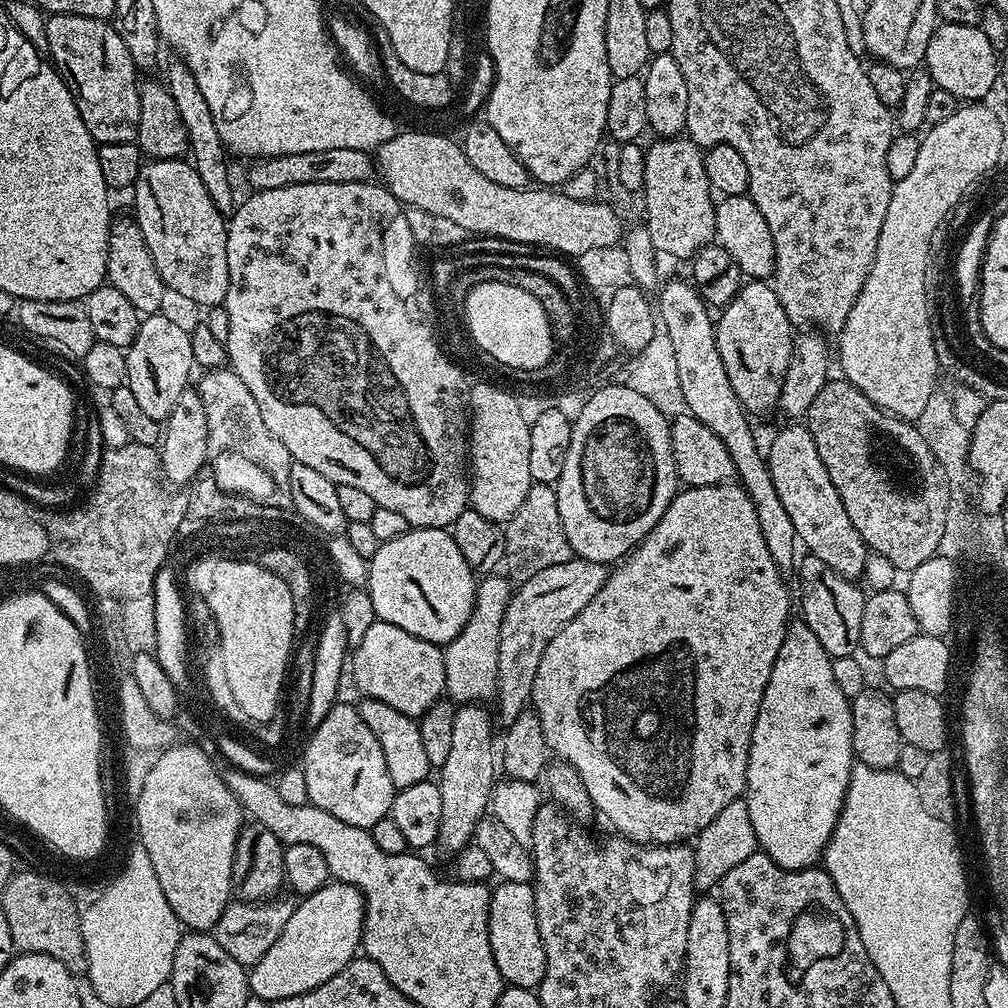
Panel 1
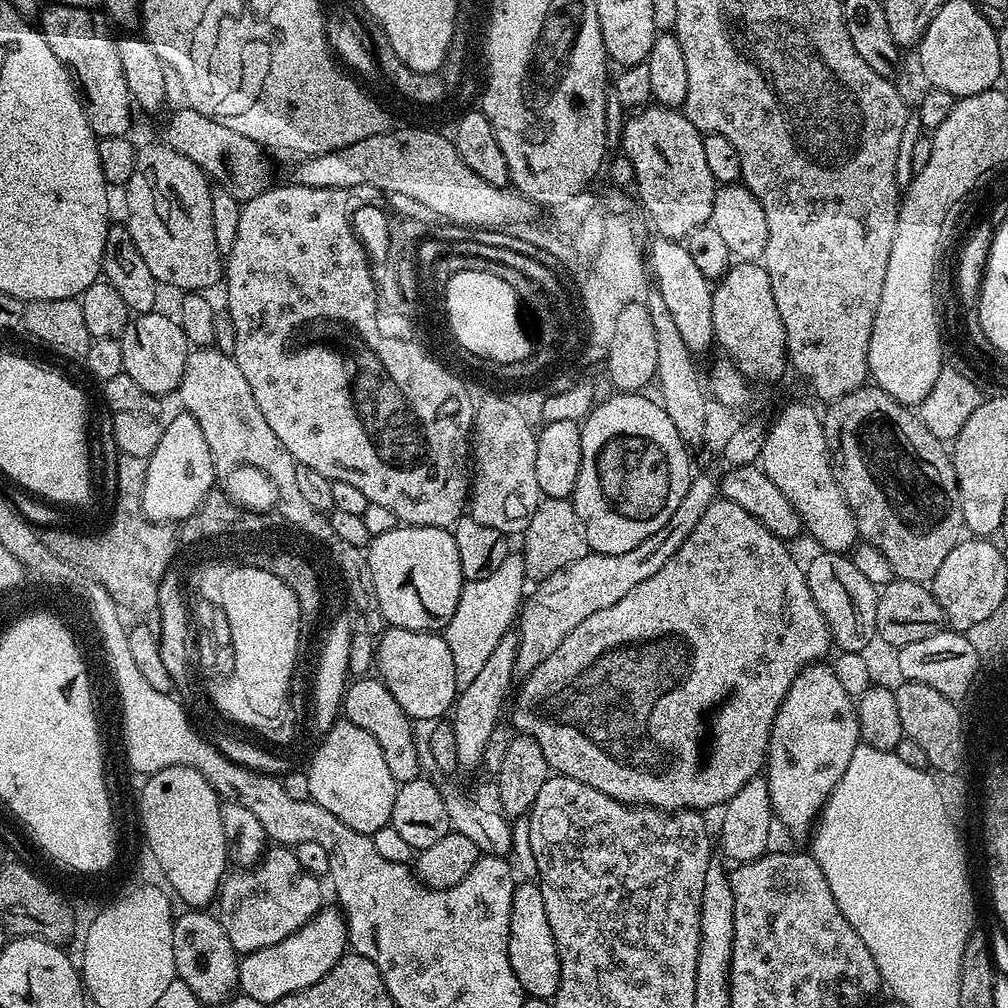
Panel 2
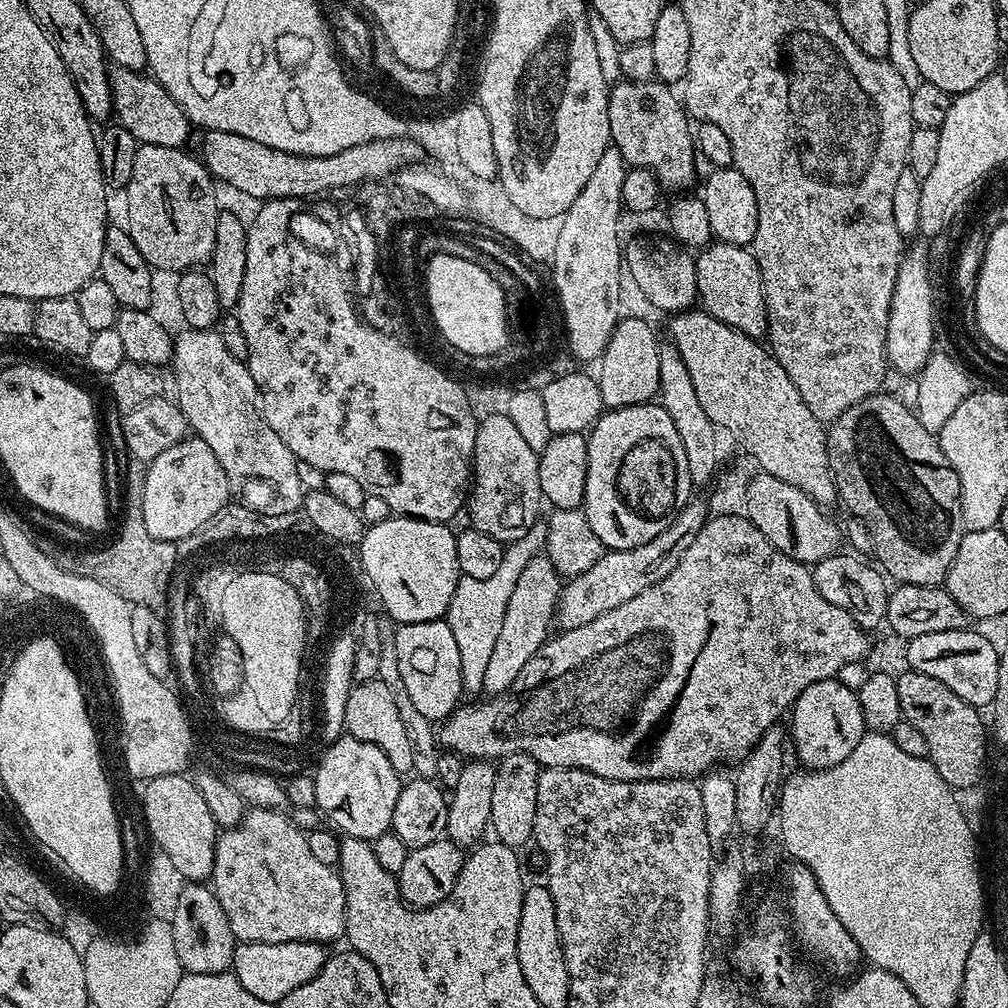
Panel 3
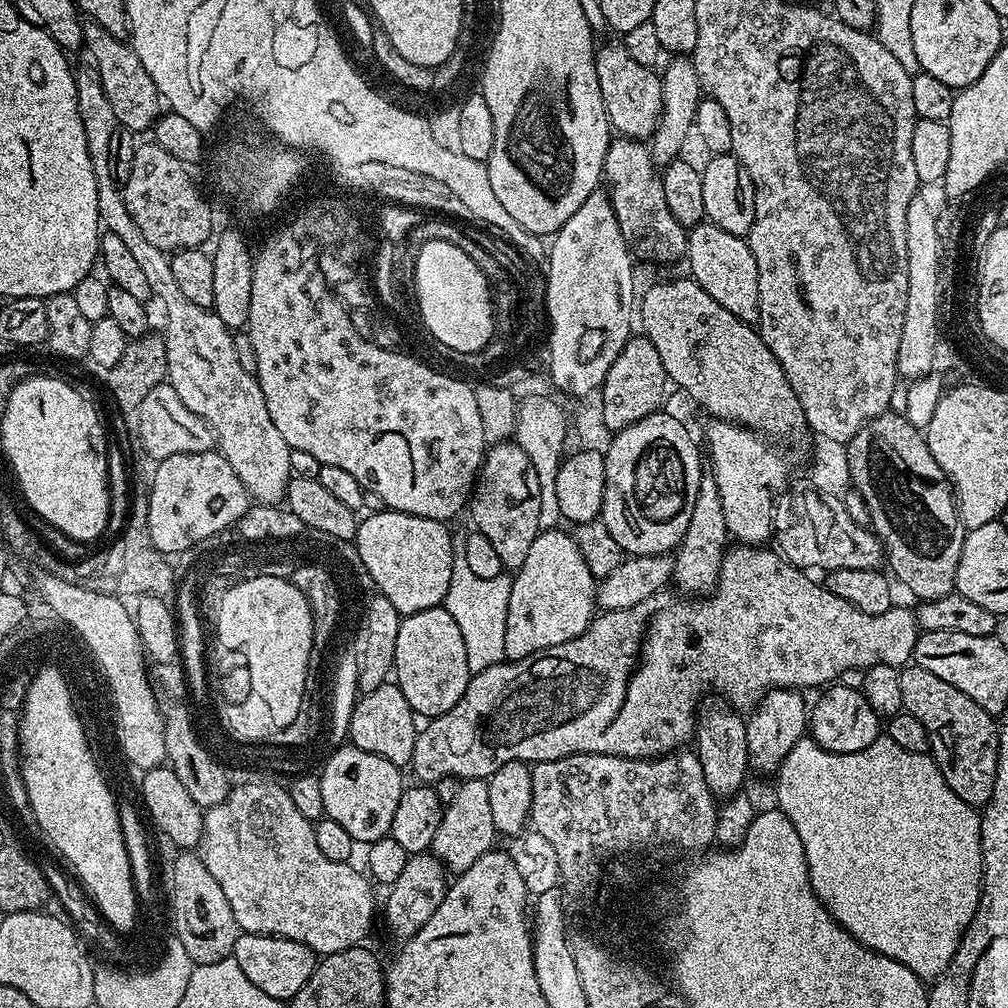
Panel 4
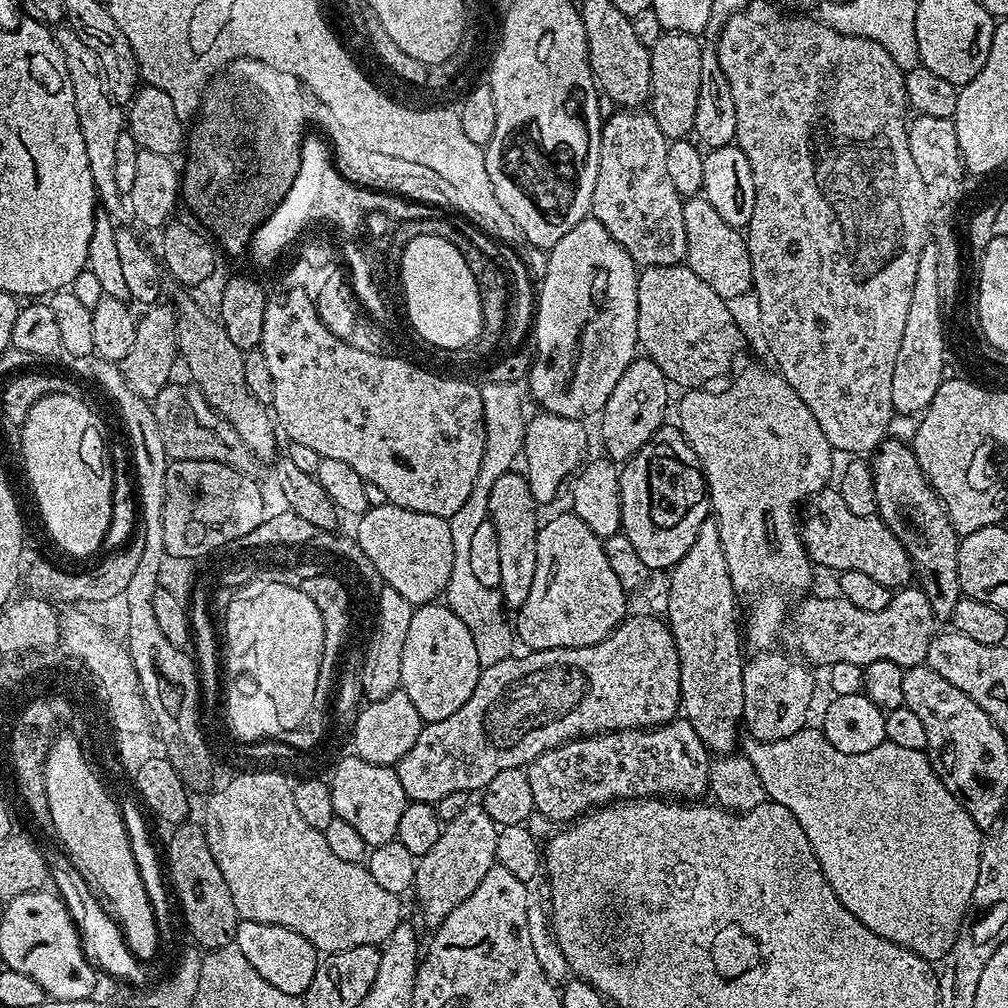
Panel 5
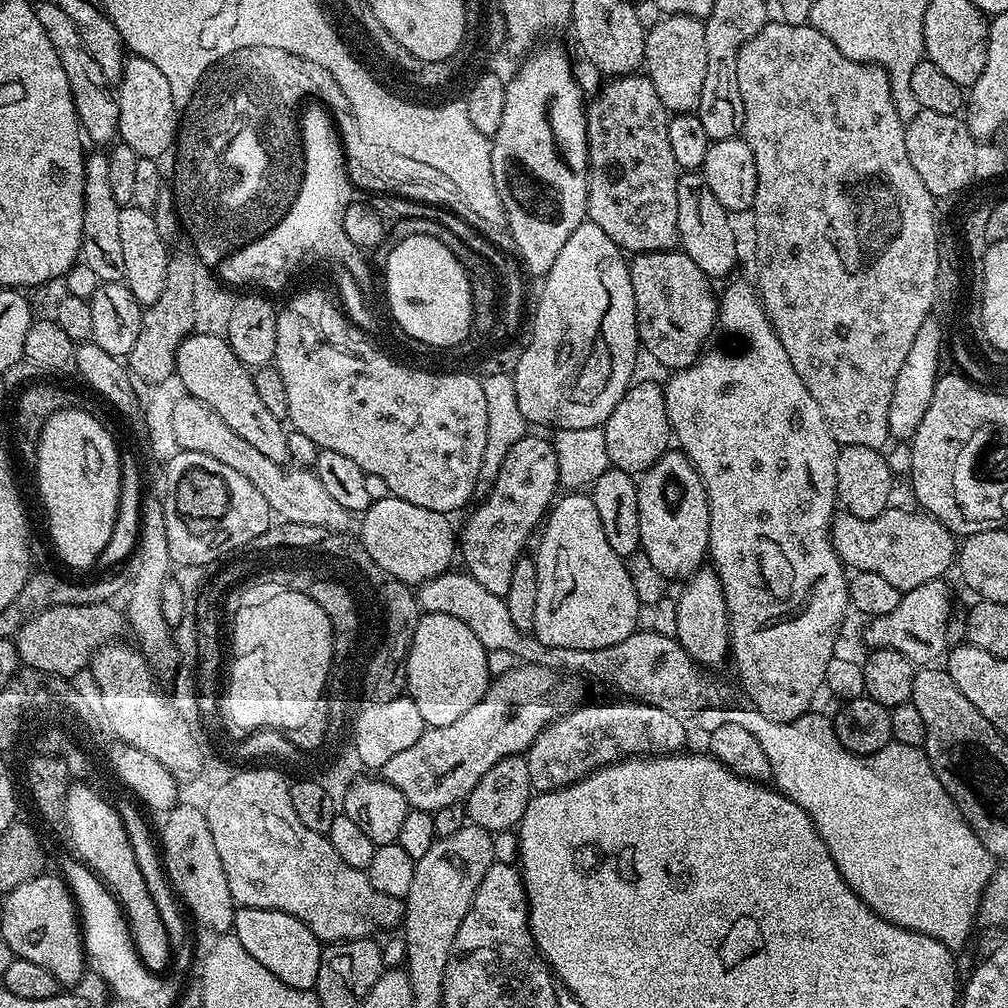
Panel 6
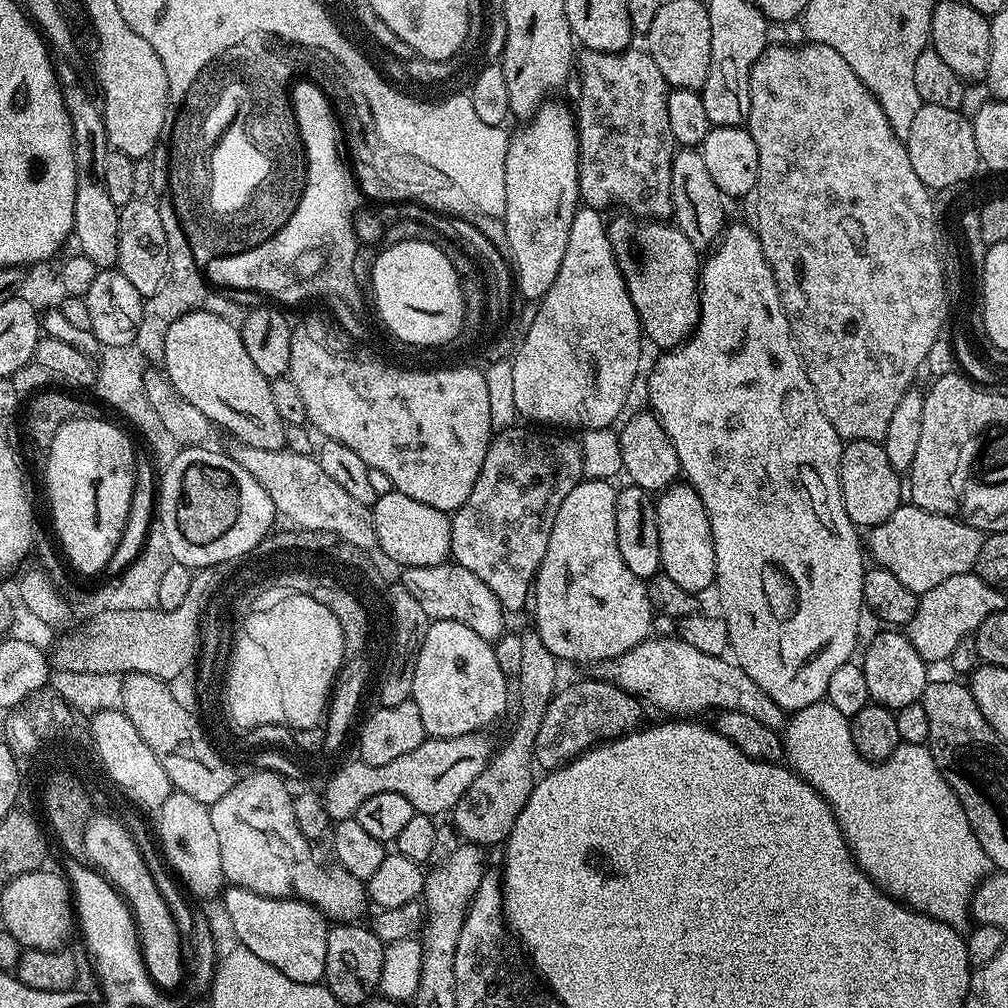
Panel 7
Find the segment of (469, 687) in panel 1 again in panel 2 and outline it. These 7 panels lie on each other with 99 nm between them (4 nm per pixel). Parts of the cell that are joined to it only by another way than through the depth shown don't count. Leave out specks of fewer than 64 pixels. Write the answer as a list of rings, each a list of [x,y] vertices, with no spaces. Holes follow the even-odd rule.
[[[523,556],[519,560],[508,558],[508,564],[504,564],[504,568],[498,566],[500,572],[494,570],[494,574],[488,575],[487,578],[467,581],[461,590],[458,606],[454,610],[454,618],[450,618],[448,625],[442,629],[446,646],[450,646],[450,655],[454,657],[454,678],[457,685],[463,686],[474,682],[474,677],[482,670],[483,664],[489,660],[494,646],[498,646],[498,642],[502,642],[504,635],[513,627],[526,596],[526,580],[520,576],[520,566],[523,563]]]

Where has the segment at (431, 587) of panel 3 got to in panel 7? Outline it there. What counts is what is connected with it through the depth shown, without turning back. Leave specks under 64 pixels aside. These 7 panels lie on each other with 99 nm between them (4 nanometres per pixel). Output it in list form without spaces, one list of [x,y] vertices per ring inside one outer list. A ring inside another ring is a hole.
[[[393,491],[390,494],[382,494],[376,497],[376,503],[371,505],[372,510],[372,521],[376,527],[376,548],[379,551],[384,551],[394,563],[400,564],[401,569],[413,568],[414,566],[438,566],[439,564],[445,563],[449,559],[452,551],[452,522],[449,513],[443,512],[442,510],[434,510],[434,506],[426,506],[426,502],[417,502],[415,498],[406,498],[406,494],[402,494],[398,491]]]

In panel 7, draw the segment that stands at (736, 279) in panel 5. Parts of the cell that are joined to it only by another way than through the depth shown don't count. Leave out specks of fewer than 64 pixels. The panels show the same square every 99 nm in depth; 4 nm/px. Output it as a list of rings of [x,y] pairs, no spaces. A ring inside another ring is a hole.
[[[681,147],[675,153],[670,170],[670,186],[672,187],[672,213],[677,228],[690,238],[690,242],[698,250],[708,250],[719,241],[725,227],[724,204],[726,198],[714,186],[714,178],[710,178],[706,161],[696,148]]]

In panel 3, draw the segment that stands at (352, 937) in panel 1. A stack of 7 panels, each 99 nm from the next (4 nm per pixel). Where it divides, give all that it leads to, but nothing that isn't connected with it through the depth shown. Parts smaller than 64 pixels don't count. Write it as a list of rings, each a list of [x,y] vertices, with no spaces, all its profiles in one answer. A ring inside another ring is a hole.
[[[315,940],[298,942],[278,942],[277,944],[237,943],[232,955],[232,975],[242,982],[242,987],[254,998],[262,998],[270,1006],[275,1006],[290,990],[298,990],[302,982],[310,982],[318,970],[322,970],[326,959],[325,945]]]

